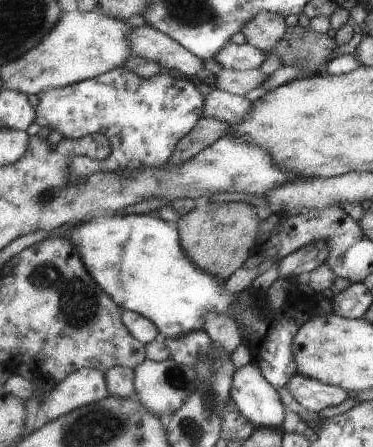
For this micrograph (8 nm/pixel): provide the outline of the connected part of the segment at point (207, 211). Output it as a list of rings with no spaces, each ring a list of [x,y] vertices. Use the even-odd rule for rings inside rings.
[[[202,202],[183,214],[174,225],[180,237],[180,245],[193,264],[225,280],[231,272],[239,270],[243,260],[249,256],[253,240],[259,236],[253,218],[255,206],[247,206],[245,202]]]

